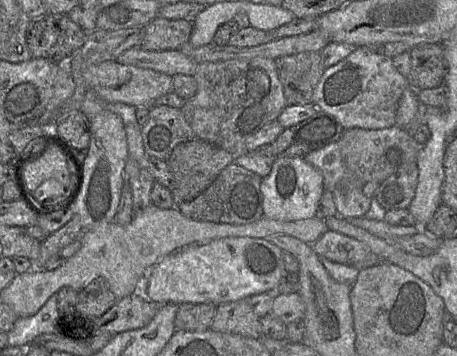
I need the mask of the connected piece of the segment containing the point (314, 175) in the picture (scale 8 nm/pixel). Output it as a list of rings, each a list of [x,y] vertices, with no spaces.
[[[304,157],[275,158],[270,174],[262,178],[260,187],[264,217],[282,222],[315,218],[318,203],[325,191],[322,174]]]

